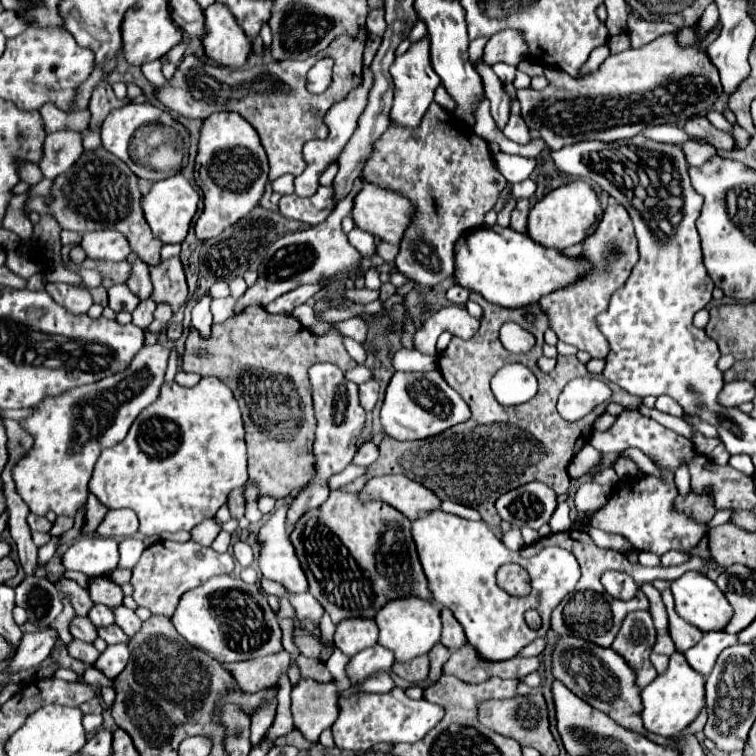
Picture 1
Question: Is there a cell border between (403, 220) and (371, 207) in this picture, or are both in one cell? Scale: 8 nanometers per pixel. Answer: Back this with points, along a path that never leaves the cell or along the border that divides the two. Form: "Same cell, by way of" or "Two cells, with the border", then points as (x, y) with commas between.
Same cell, by way of (387, 211)

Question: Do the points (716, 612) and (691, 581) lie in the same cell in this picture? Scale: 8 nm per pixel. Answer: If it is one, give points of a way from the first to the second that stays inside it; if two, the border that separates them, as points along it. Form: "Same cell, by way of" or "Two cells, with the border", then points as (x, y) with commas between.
Same cell, by way of (704, 599)

